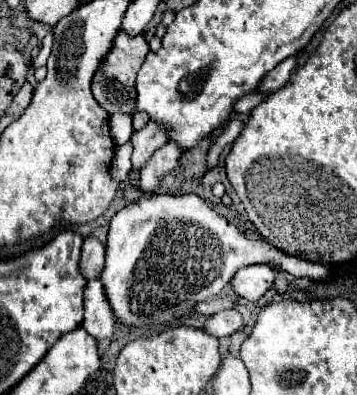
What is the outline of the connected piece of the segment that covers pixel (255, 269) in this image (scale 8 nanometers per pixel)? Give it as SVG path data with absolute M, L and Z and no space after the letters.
M251 264L241 268L231 284L237 296L245 300L259 300L275 282L275 272L269 264Z

